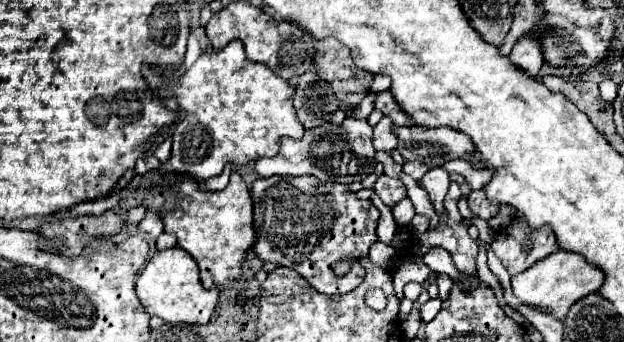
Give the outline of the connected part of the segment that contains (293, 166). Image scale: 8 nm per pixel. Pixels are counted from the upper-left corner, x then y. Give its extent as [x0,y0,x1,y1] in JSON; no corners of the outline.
[256,117,374,185]

